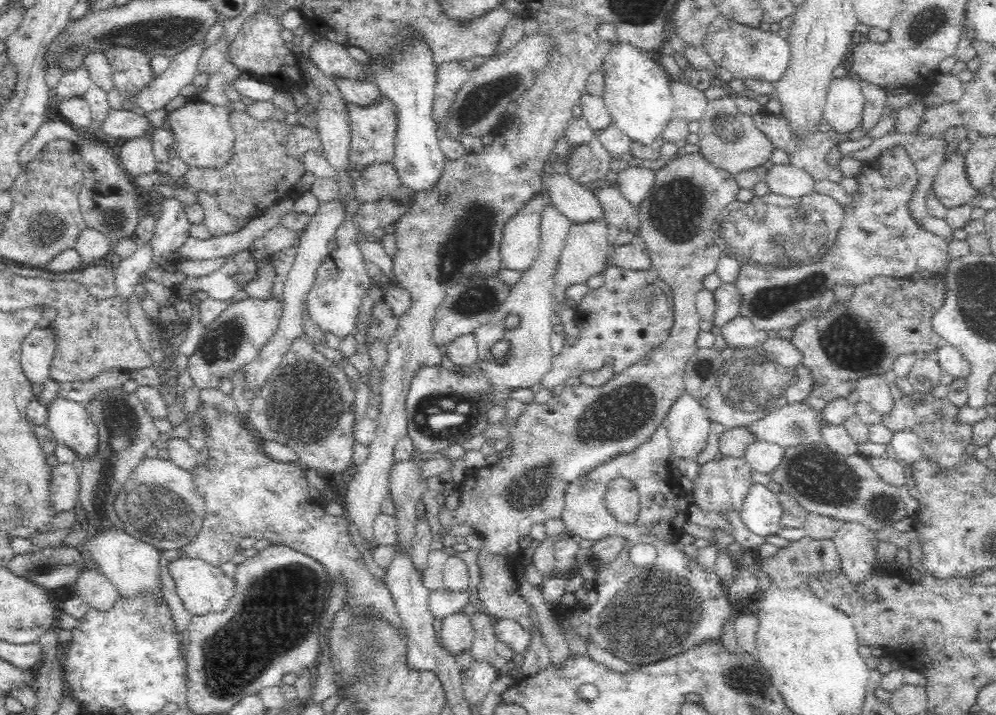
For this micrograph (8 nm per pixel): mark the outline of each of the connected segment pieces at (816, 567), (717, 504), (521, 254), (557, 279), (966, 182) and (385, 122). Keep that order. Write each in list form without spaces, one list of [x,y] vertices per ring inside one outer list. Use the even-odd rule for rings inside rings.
[[[807,536],[799,541],[790,542],[787,547],[781,548],[781,552],[776,557],[763,559],[759,562],[762,571],[768,575],[773,584],[782,585],[784,588],[801,588],[805,585],[810,576],[816,576],[820,572],[836,570],[840,568],[841,559],[833,540],[812,540]]]
[[[722,457],[702,464],[700,476],[696,478],[693,486],[695,503],[702,510],[720,514],[727,510],[739,512],[742,501],[745,499],[748,487],[753,483],[752,468],[744,457]]]
[[[539,193],[506,226],[500,247],[501,266],[508,270],[524,272],[540,255],[542,240],[541,221],[546,201]]]
[[[601,221],[572,224],[568,229],[552,275],[553,283],[561,294],[574,284],[586,284],[590,278],[606,270],[606,266],[610,264],[611,253],[611,244],[607,239],[607,226],[606,222]]]
[[[965,148],[944,159],[934,178],[932,190],[946,209],[963,206],[977,195],[966,171]]]
[[[381,96],[381,102],[370,107],[360,107],[357,105],[347,104],[349,109],[351,131],[351,148],[350,148],[350,166],[354,170],[362,171],[374,164],[388,164],[392,162],[395,152],[395,138],[398,122],[396,121],[396,112],[394,105]]]

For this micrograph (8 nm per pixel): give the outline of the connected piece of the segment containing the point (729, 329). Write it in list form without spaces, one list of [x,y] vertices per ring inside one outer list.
[[[740,314],[726,322],[721,328],[727,347],[736,348],[757,348],[760,349],[762,342],[768,340],[767,331],[758,330],[753,322],[746,316]]]

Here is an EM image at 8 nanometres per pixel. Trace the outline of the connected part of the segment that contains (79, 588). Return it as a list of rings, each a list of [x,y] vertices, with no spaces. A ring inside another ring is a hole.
[[[96,569],[82,572],[75,588],[76,596],[98,611],[112,608],[118,598],[114,584]]]

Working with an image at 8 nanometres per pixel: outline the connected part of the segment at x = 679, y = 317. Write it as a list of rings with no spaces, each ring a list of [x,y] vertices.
[[[690,153],[682,156],[674,157],[671,161],[667,161],[664,167],[656,171],[656,176],[654,184],[648,193],[645,200],[639,204],[639,216],[641,221],[640,234],[643,240],[643,245],[646,245],[646,253],[651,258],[651,266],[658,276],[671,288],[673,292],[673,325],[670,329],[670,336],[662,341],[657,348],[652,349],[647,355],[642,356],[638,362],[631,364],[628,368],[625,368],[621,373],[613,373],[612,380],[604,384],[604,386],[586,386],[584,383],[580,383],[580,386],[570,386],[564,384],[562,392],[558,396],[550,397],[549,400],[542,404],[542,402],[529,402],[526,404],[524,412],[515,420],[515,423],[507,428],[508,439],[512,440],[512,448],[510,448],[510,455],[503,457],[500,461],[493,465],[478,466],[472,468],[466,473],[463,480],[460,482],[460,493],[458,497],[460,499],[460,506],[458,509],[448,510],[447,508],[442,508],[438,514],[439,522],[443,529],[449,530],[451,526],[458,523],[463,523],[468,521],[476,527],[476,533],[481,535],[483,539],[482,550],[477,554],[477,562],[481,569],[481,580],[478,585],[478,597],[480,600],[480,606],[494,619],[512,619],[518,622],[524,629],[530,630],[532,620],[530,619],[530,614],[532,614],[532,606],[528,602],[525,602],[524,598],[516,593],[514,581],[512,581],[512,564],[513,562],[509,560],[508,555],[520,554],[522,550],[520,549],[519,540],[529,534],[530,528],[534,524],[545,523],[550,518],[560,518],[565,507],[565,490],[567,486],[580,479],[580,476],[588,474],[593,468],[600,466],[600,464],[606,464],[612,461],[616,456],[622,456],[622,454],[632,454],[636,448],[646,444],[650,440],[650,436],[656,432],[656,428],[664,425],[664,420],[672,408],[672,404],[682,396],[685,392],[685,386],[683,385],[684,371],[686,364],[689,359],[694,355],[699,347],[696,344],[698,334],[700,330],[700,315],[697,313],[697,306],[695,305],[695,300],[698,292],[705,289],[704,280],[708,275],[714,275],[716,268],[718,268],[718,260],[722,258],[724,254],[720,247],[713,240],[712,228],[714,222],[719,217],[720,212],[728,207],[732,202],[736,201],[736,195],[739,191],[739,184],[735,181],[734,176],[730,176],[725,170],[720,170],[711,164],[708,164],[699,153]]]

